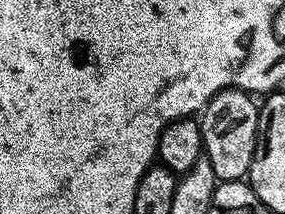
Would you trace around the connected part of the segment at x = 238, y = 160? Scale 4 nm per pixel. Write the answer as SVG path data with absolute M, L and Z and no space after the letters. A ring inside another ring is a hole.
M222 89L203 108L201 116L198 118L199 134L202 137L202 152L209 159L213 167L216 178L219 181L241 181L250 174L253 155L255 154L255 144L259 134L259 105L256 98L244 89Z

